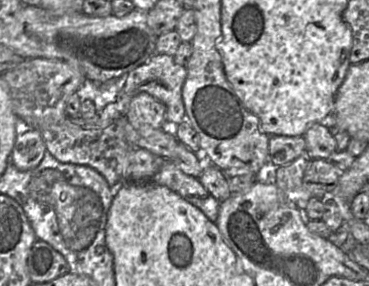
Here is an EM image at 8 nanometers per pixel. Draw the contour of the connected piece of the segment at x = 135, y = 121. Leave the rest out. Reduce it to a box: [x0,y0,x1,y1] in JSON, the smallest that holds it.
[126,92,167,129]

